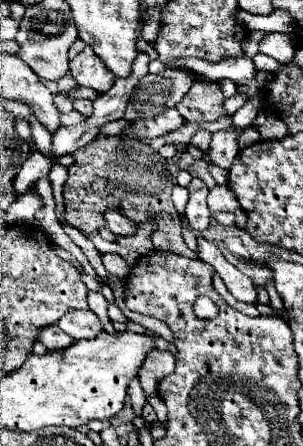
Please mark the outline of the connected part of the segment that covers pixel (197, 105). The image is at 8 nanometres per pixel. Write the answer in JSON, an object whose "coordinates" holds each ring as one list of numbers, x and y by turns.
{"coordinates":[[194,84,188,94,182,98,182,102,176,106,176,110,182,114,188,122,206,122,206,120,218,120,226,116,222,110,222,92,218,86,206,86,206,84]]}

